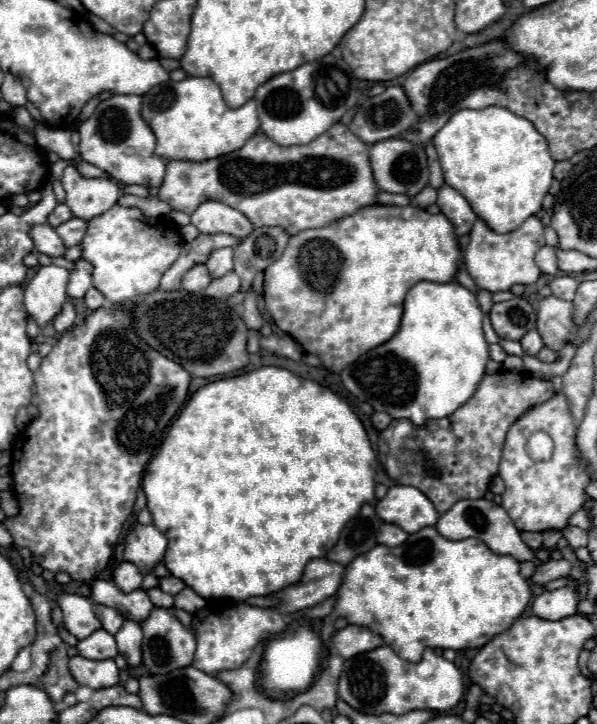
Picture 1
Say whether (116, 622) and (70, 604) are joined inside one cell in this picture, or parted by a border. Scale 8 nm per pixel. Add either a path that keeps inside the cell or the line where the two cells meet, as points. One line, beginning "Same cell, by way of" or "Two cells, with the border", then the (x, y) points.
Two cells, with the border (95, 604), (94, 611), (96, 617), (98, 617), (100, 623), (102, 624), (102, 628)

